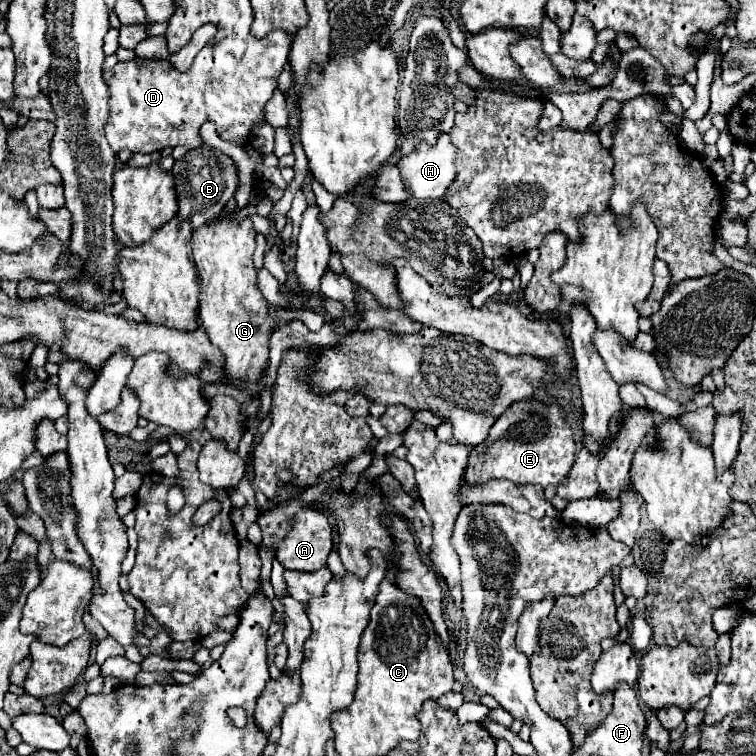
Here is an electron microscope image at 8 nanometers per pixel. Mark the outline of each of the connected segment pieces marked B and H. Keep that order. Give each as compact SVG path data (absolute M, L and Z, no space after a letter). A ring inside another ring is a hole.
M212 147L190 149L182 159L174 163L172 175L176 179L176 191L178 191L178 203L180 203L178 217L190 219L194 229L218 217L224 205L234 197L234 191L238 187L238 165L228 155Z
M442 133L442 137L436 141L436 145L428 147L426 143L420 143L412 153L402 157L396 163L396 167L400 169L402 183L412 197L416 197L420 201L440 199L448 191L450 183L454 181L454 145L450 143L450 137L446 133Z

